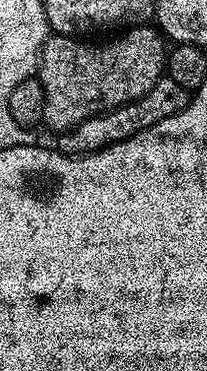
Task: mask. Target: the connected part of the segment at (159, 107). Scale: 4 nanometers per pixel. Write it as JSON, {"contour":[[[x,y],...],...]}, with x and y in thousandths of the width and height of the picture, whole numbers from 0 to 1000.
{"contour":[[[787,208],[691,251],[691,261],[599,278],[589,288],[541,288],[531,299],[401,326],[377,342],[338,353],[300,353],[271,367],[271,404],[314,418],[444,418],[459,407],[493,407],[575,380],[614,380],[652,369],[652,358],[691,358],[691,348],[729,348],[729,337],[768,337],[768,326],[807,326],[807,315],[845,315],[889,294],[923,264],[923,248],[884,240],[850,218]]]}

